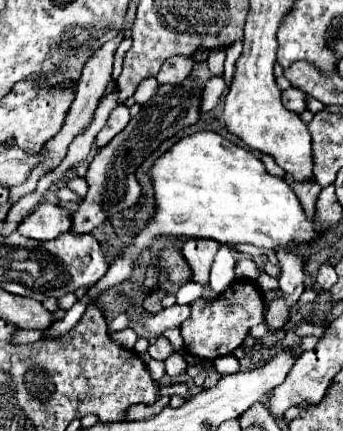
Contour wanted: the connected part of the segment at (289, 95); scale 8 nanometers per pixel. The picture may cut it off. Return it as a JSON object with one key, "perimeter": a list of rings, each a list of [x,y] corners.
{"perimeter":[[[286,89],[282,91],[282,103],[288,111],[294,111],[294,113],[302,113],[306,111],[306,101],[304,101],[304,93],[298,91],[298,89]]]}

